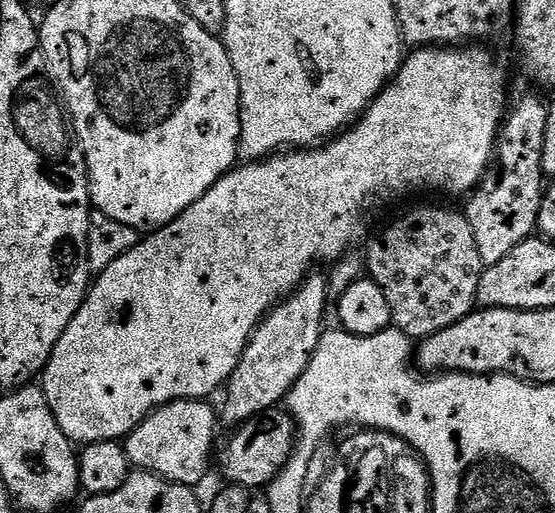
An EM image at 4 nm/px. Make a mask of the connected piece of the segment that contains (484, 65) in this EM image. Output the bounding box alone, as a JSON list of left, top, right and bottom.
[40,46,508,446]

